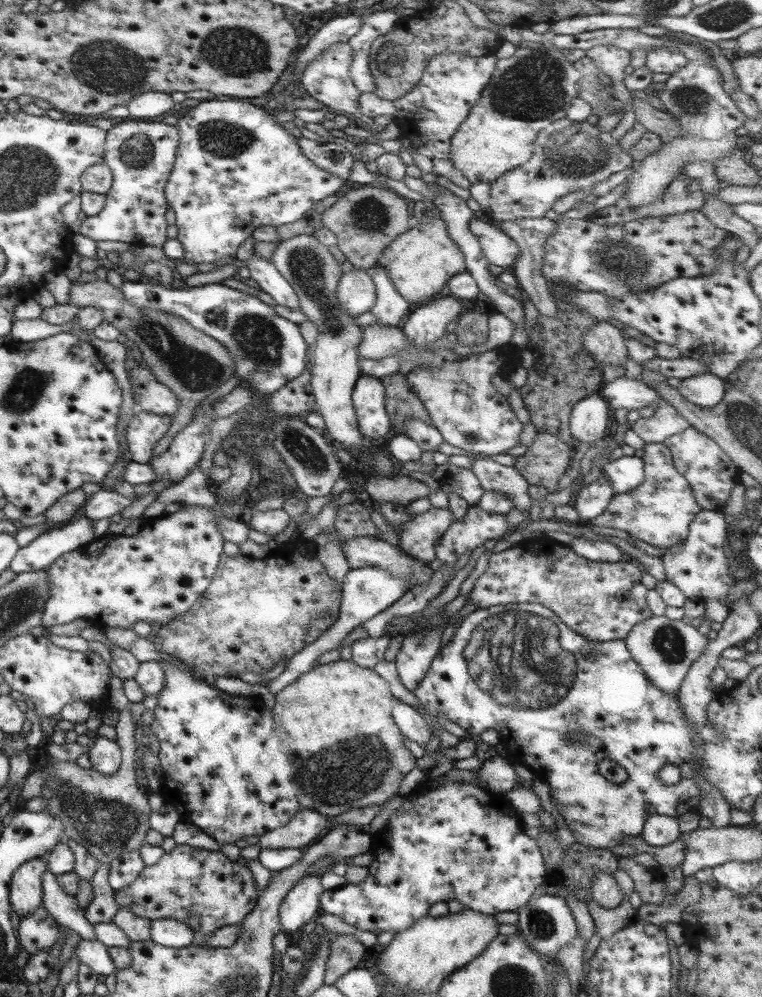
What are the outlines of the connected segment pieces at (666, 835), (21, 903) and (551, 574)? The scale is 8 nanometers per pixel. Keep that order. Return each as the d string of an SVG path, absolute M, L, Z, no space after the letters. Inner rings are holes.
M651 813L641 831L643 842L651 846L667 846L682 834L679 832L677 819L671 816L663 816Z
M45 858L31 859L13 873L9 883L9 901L19 918L42 904L41 874L46 870Z
M546 536L541 537L529 537L527 540L520 542L519 544L513 544L512 547L509 547L503 551L497 553L488 553L487 567L484 572L476 578L476 582L473 584L472 589L468 593L468 597L465 600L465 603L472 602L475 605L475 609L487 608L493 605L505 604L505 603L537 603L541 606L548 608L559 617L559 620L569 627L573 632L585 637L588 641L597 641L597 642L607 642L609 640L624 640L627 638L627 634L631 628L636 624L647 620L651 616L651 611L647 608L645 603L645 592L646 588L641 584L641 574L642 567L637 564L636 561L623 560L619 562L591 562L581 556L577 556L569 545L564 545L563 543L558 543L553 539L548 539Z

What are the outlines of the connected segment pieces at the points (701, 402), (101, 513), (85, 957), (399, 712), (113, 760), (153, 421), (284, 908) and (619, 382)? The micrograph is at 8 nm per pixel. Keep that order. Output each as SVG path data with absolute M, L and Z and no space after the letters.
M705 372L680 380L676 389L687 402L699 408L713 408L721 402L726 387L723 379Z
M100 488L97 492L91 494L89 500L85 501L77 516L89 520L109 518L115 514L119 515L123 508L131 506L135 500L137 500L135 495L125 497L115 491Z
M81 939L74 947L73 953L77 955L77 962L89 965L89 969L93 969L95 973L109 976L117 969L109 957L107 947L97 939Z
M395 700L391 712L392 720L398 727L407 740L412 740L418 745L427 744L431 738L431 730L429 726L424 722L424 719L418 715L418 713L408 704L401 700Z
M95 736L87 756L93 771L99 775L111 776L118 770L121 762L119 742Z
M136 410L125 427L125 439L132 462L150 462L153 446L171 427L171 419L172 416L157 416Z
M303 876L287 891L279 905L281 932L287 936L315 919L319 911L319 895L323 892L319 876Z
M615 378L611 382L603 382L599 393L605 402L613 410L625 408L625 410L639 410L649 404L655 404L657 400L661 402L655 389L641 382L638 378Z

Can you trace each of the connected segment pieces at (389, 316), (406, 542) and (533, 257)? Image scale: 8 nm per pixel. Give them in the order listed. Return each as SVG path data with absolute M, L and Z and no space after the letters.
M375 264L370 270L370 277L375 286L375 301L368 311L381 326L395 326L403 321L403 315L412 309L403 296L395 290L385 268Z
M430 507L413 515L413 519L405 521L401 527L392 527L392 530L405 554L430 563L435 559L433 542L447 531L451 522L453 518L447 508Z
M542 217L511 220L510 222L501 222L495 226L504 236L511 238L512 243L518 248L519 255L513 268L513 276L517 280L517 287L524 297L533 304L537 313L547 318L555 315L556 304L549 292L548 282L541 276L541 258L544 240L552 234L554 225L553 221Z

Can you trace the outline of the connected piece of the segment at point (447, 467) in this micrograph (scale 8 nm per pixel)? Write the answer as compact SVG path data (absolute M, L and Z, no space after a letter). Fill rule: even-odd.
M449 462L435 465L429 473L409 471L408 476L423 482L433 492L441 490L446 495L453 492L459 498L463 498L468 505L475 505L484 492L470 469L461 468Z

